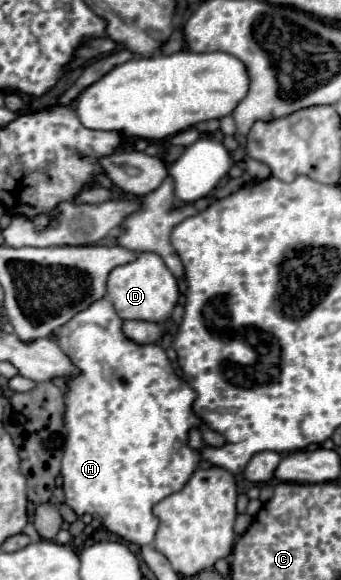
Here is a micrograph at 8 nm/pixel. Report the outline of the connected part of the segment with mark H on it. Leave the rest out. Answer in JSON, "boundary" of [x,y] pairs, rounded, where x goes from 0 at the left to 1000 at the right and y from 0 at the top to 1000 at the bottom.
{"boundary":[[[296,516],[296,519],[279,519],[261,533],[238,536],[226,547],[214,547],[214,553],[191,557],[179,567],[167,567],[167,588],[179,595],[179,602],[196,609],[196,616],[238,636],[232,650],[220,653],[196,653],[202,660],[202,671],[191,678],[191,698],[196,698],[196,709],[191,709],[191,736],[196,736],[196,767],[191,767],[191,784],[185,784],[185,798],[179,798],[179,819],[185,819],[185,847],[191,847],[191,857],[196,857],[196,871],[238,891],[243,884],[267,884],[267,888],[284,888],[302,895],[302,905],[314,916],[361,926],[367,933],[378,936],[396,936],[396,940],[443,940],[449,936],[449,926],[455,926],[455,916],[466,909],[466,895],[449,888],[449,871],[466,867],[472,860],[484,860],[490,853],[525,847],[543,829],[566,819],[566,812],[578,809],[584,795],[589,795],[589,784],[566,774],[554,774],[548,767],[548,757],[554,757],[554,743],[560,736],[589,736],[595,743],[595,760],[607,767],[625,767],[625,771],[648,771],[660,764],[660,757],[636,747],[625,747],[619,740],[607,740],[589,722],[566,712],[566,688],[572,688],[572,674],[537,657],[525,653],[513,643],[507,643],[507,633],[501,633],[501,622],[490,619],[478,598],[466,595],[402,595],[390,588],[378,588],[361,574],[355,574],[355,560],[361,560],[361,550],[337,540],[331,526],[314,519],[314,516]]]}

